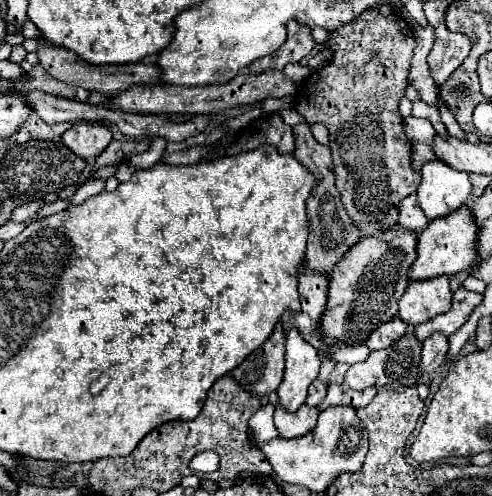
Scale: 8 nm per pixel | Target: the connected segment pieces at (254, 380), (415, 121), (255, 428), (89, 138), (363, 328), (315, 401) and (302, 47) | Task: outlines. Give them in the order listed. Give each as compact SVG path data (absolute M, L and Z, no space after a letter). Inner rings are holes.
M278 322L272 336L260 348L256 348L256 352L246 356L244 362L232 370L232 376L238 380L242 388L252 390L256 396L266 396L278 388L278 384L282 382L282 372L284 372L284 330L282 324Z
M404 118L404 132L408 136L410 142L416 142L416 144L432 144L434 140L434 128L428 120L422 120L422 118Z
M268 402L256 412L256 416L252 416L252 420L248 420L250 438L256 446L262 446L268 440L278 436L278 430L274 428L274 422L272 422L272 414L274 414L274 406Z
M76 122L62 134L64 144L80 158L96 158L110 144L112 134L98 122Z
M396 224L396 228L390 228L386 232L376 232L368 238L360 238L348 252L346 256L336 264L336 268L330 274L330 290L328 290L328 306L322 316L322 326L320 332L324 332L326 342L342 342L344 344L362 344L368 334L384 324L386 320L392 320L396 316L396 304L400 296L404 294L408 286L408 268L412 268L416 260L416 240L418 234L412 230L404 230Z
M320 380L312 382L308 388L308 398L306 398L306 406L318 406L322 402L322 398L326 396L326 384L322 384Z
M292 20L288 22L288 40L270 56L264 56L260 60L254 60L248 68L252 74L260 74L264 70L282 70L290 62L300 62L304 56L312 52L316 46L312 32L308 26Z

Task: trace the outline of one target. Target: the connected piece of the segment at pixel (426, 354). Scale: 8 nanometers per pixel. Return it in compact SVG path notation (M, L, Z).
M436 332L436 336L428 336L428 340L424 340L424 348L422 348L420 372L422 374L434 372L444 362L446 352L448 352L448 338L446 336L440 336L440 332Z

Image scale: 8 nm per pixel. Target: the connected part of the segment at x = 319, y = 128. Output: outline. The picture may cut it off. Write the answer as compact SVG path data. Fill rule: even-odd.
M320 123L311 125L311 132L314 138L322 145L329 146L329 133L327 128Z

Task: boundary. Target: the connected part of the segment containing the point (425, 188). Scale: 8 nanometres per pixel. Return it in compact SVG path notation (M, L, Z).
M440 160L426 162L422 166L420 174L422 174L422 182L418 186L418 202L420 202L420 208L424 210L428 220L434 220L434 218L440 218L440 216L446 216L446 214L454 212L456 208L466 204L472 196L472 184L468 180L468 174L452 170L450 166L446 166Z

